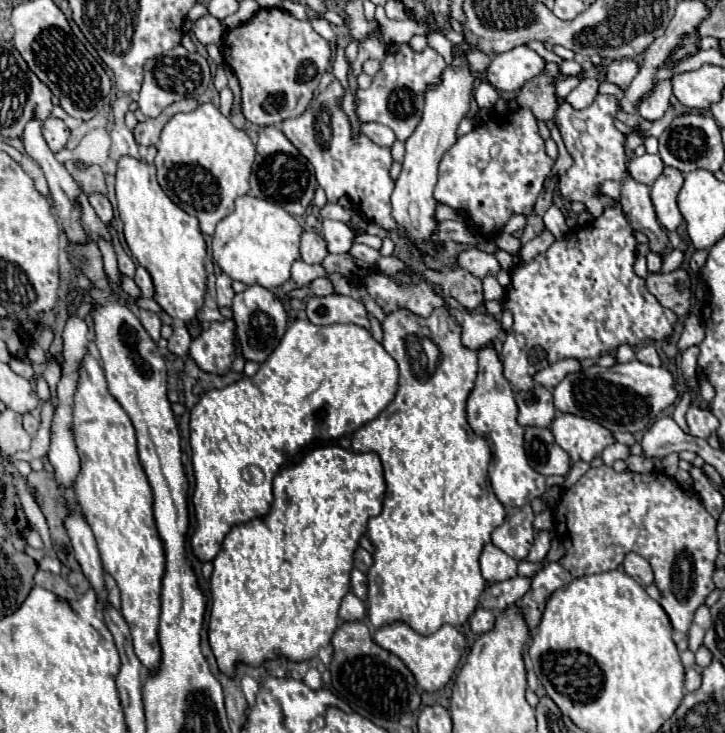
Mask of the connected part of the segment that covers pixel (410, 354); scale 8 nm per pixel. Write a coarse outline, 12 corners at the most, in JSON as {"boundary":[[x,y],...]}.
{"boundary":[[447,306],[381,322],[395,400],[353,434],[385,500],[369,620],[459,628],[505,508]]}

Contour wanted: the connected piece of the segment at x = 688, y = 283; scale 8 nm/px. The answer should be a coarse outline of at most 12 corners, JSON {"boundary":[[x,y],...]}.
{"boundary":[[685,270],[649,274],[661,306],[687,316],[693,280]]}

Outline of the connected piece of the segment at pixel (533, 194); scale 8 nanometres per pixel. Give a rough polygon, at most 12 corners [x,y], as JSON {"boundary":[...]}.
{"boundary":[[529,108],[457,138],[435,200],[493,236],[553,160]]}

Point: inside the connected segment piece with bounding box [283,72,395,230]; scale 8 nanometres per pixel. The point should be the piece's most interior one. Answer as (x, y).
(360, 170)

